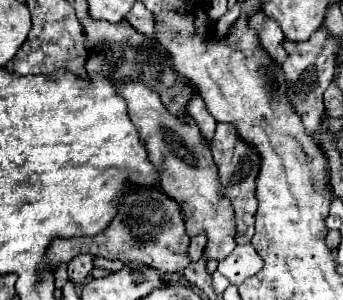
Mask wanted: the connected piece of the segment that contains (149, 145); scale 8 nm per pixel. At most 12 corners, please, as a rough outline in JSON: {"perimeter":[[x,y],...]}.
{"perimeter":[[144,82],[120,84],[130,118],[208,260],[236,248],[234,211],[194,118]]}

